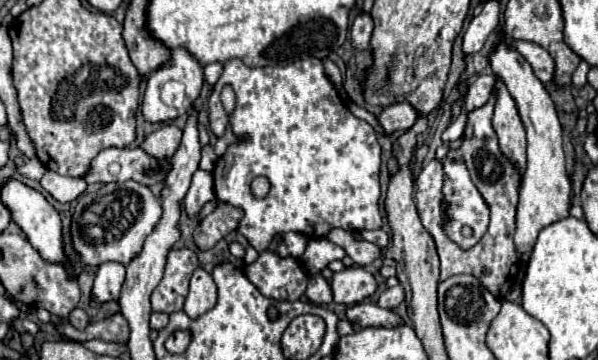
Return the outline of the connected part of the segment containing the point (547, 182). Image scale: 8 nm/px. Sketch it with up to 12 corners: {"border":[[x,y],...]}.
{"border":[[516,49],[488,59],[528,133],[514,245],[570,209],[562,127],[548,91]]}

